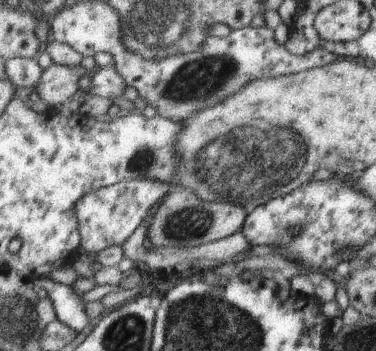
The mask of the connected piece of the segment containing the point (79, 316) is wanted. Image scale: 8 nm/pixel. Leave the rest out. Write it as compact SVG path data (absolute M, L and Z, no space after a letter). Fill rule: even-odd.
M46 278L35 280L34 283L37 289L39 287L45 288L48 298L52 300L53 306L55 306L58 320L61 320L63 324L67 324L77 333L90 327L90 320L87 318L87 312L85 312L86 303L83 304L83 300L80 298L83 294L77 295L73 291L73 284L71 286L69 284L57 284L57 282Z

